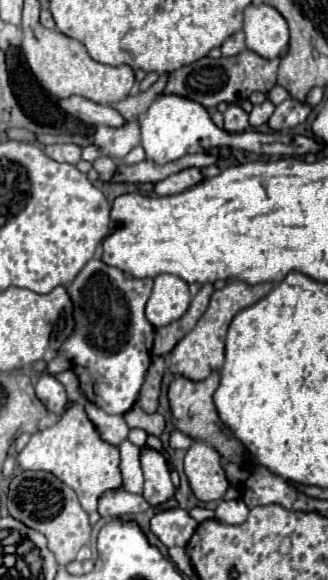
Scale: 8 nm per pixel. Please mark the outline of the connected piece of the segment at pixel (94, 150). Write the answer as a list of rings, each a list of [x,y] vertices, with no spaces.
[[[126,122],[126,126],[114,130],[108,126],[98,126],[92,142],[84,146],[82,158],[94,162],[100,156],[110,156],[122,160],[134,146],[140,144],[140,126],[138,122]]]

